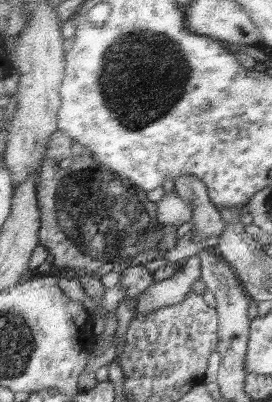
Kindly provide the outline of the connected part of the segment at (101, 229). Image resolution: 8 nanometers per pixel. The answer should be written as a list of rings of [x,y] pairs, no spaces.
[[[62,131],[55,132],[50,137],[50,142],[46,146],[46,156],[42,160],[42,166],[38,170],[38,177],[35,178],[36,184],[36,197],[38,202],[38,209],[40,210],[40,229],[38,233],[39,245],[46,247],[49,253],[54,255],[54,261],[51,263],[60,269],[72,269],[72,271],[84,271],[86,275],[94,275],[98,273],[100,277],[106,275],[106,273],[122,273],[122,271],[132,267],[134,265],[145,265],[147,261],[153,259],[163,258],[168,251],[171,251],[176,247],[178,243],[177,227],[172,225],[160,225],[156,221],[155,204],[151,203],[146,198],[146,194],[142,193],[138,187],[128,182],[126,179],[118,177],[118,174],[110,171],[110,169],[100,165],[90,157],[90,153],[86,151],[86,147],[78,145],[72,141],[72,139],[64,139],[64,133]]]

